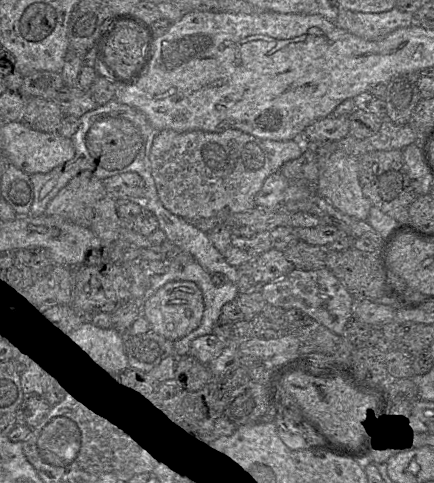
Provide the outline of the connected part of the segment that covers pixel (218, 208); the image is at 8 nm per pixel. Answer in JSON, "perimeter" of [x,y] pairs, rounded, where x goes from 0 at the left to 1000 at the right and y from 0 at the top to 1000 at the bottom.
{"perimeter":[[[546,267],[512,273],[359,271],[343,333],[376,429],[433,458],[528,449],[585,433],[590,404],[624,360],[601,290]]]}

